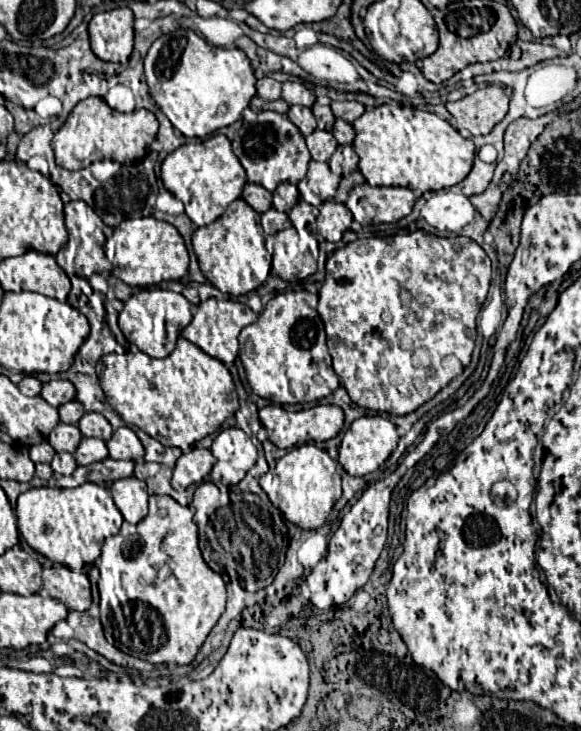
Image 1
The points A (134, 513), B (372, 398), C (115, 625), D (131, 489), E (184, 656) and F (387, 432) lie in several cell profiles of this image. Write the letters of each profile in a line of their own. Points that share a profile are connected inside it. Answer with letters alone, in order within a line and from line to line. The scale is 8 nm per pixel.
A D
B
C E
F

